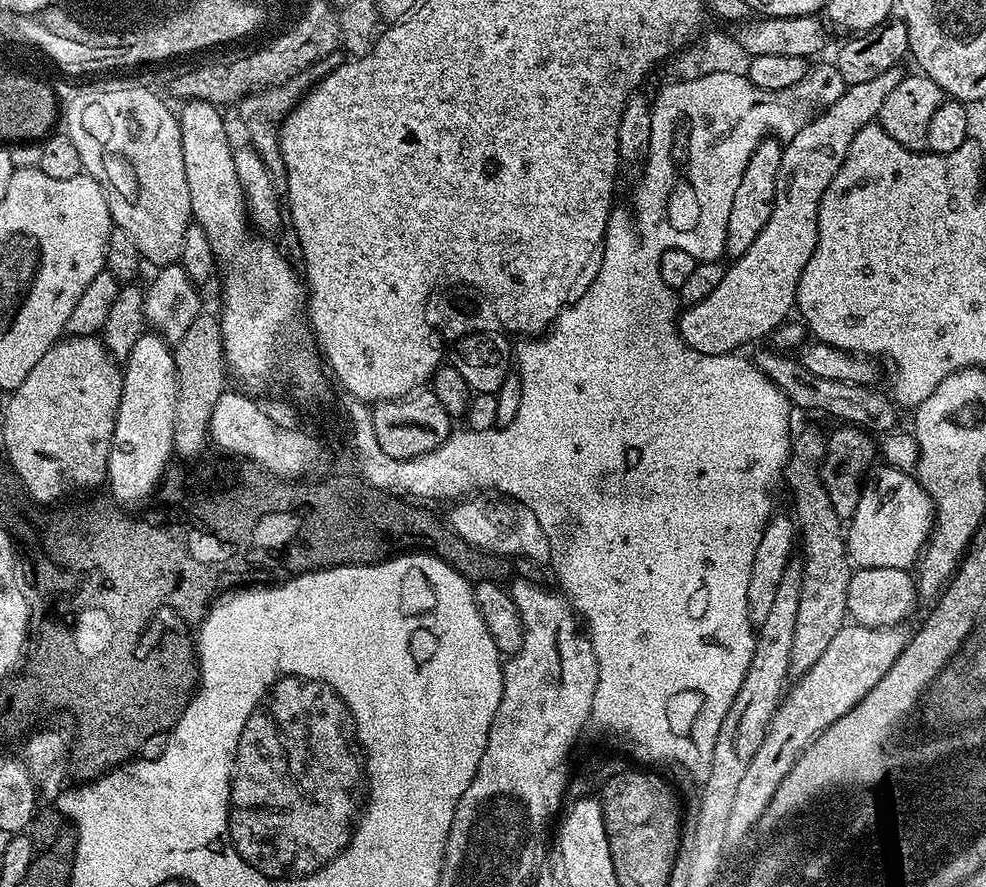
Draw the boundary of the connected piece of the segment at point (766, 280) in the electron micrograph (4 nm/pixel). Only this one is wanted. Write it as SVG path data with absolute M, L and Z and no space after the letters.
M896 65L884 74L870 78L868 82L849 85L841 98L810 118L808 124L799 128L794 135L787 137L783 145L782 162L778 166L774 210L770 210L770 218L766 226L762 226L762 234L754 238L750 250L735 257L731 261L732 265L729 263L725 267L722 282L714 286L711 294L706 294L702 302L687 305L679 313L678 331L686 346L698 350L698 354L726 356L740 350L743 344L748 344L751 340L760 340L763 336L764 339L771 337L772 333L785 323L786 318L791 317L788 315L793 315L798 278L802 278L802 270L806 270L806 264L817 245L817 212L820 209L821 196L833 181L834 174L841 168L854 134L862 126L875 121L881 110L881 102L885 101L891 90L902 81L904 72L901 70L902 68Z

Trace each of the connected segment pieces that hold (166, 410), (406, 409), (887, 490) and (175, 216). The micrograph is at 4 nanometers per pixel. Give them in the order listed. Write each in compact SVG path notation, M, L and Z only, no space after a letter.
M148 330L142 338L138 338L138 342L134 342L130 358L123 361L124 385L112 449L108 455L106 481L117 501L125 502L128 498L143 496L155 483L161 466L173 459L176 363L172 353L167 340Z
M420 390L399 400L379 401L370 423L384 454L399 460L409 460L436 449L452 433L452 417L443 409L431 390Z
M889 466L873 467L869 471L858 498L850 523L846 528L848 558L856 568L873 568L874 566L894 566L911 569L919 561L929 536L934 527L934 509L932 500L926 494L919 480L911 471Z
M88 88L68 104L66 135L78 149L84 172L102 186L113 225L130 234L141 257L152 266L177 263L182 254L182 238L193 223L177 113L171 112L148 88Z

